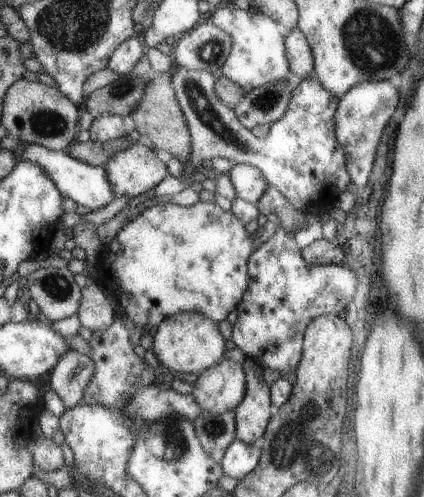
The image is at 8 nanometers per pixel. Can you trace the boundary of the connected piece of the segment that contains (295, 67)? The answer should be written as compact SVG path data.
M299 28L286 33L287 58L291 74L296 80L313 76L315 72L315 58L307 37Z

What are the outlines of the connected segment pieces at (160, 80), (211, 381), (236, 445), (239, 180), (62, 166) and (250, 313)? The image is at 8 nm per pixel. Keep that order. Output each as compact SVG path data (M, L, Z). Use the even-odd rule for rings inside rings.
M171 73L151 74L151 80L144 90L144 98L140 106L130 114L134 120L138 132L143 141L155 150L166 150L172 157L177 157L182 163L188 162L188 156L192 152L191 131L188 128L187 117L183 108L179 105Z
M223 357L207 371L191 379L195 400L203 411L224 413L235 411L247 393L243 364Z
M238 438L227 449L226 455L220 460L225 475L237 480L244 479L259 466L262 449L254 444L247 444Z
M238 163L229 170L229 177L237 192L237 198L256 205L264 196L268 182L263 172L250 164Z
M25 143L20 146L20 150L17 148L16 154L19 155L21 161L36 162L42 168L46 168L64 196L72 198L76 203L91 210L100 210L117 198L110 180L110 174L108 174L108 169L105 166L94 166L82 162L74 158L69 151L53 151L42 144Z
M269 214L264 219L274 221L277 227L275 233L263 235L264 244L260 244L248 259L250 282L236 308L232 339L244 354L255 358L264 369L277 370L284 377L288 372L295 372L303 358L303 338L308 324L318 316L338 315L350 306L356 274L350 266L342 268L338 263L312 266L300 254L294 242L295 234L280 224L278 216Z

